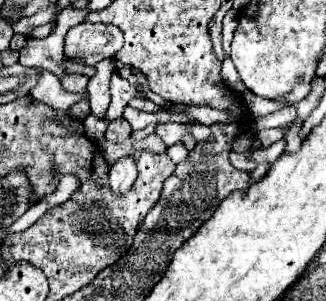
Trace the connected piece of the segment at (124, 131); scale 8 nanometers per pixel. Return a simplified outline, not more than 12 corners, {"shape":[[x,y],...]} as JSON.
{"shape":[[126,119],[108,123],[106,139],[120,143],[132,133]]}

